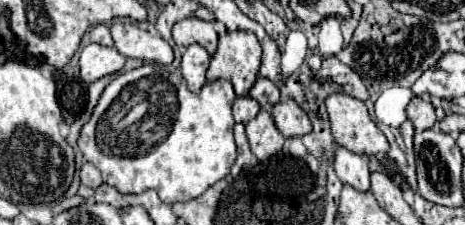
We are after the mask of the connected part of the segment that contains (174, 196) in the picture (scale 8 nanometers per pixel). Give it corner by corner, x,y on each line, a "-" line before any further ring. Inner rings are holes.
142,65
134,71
120,73
102,93
92,119
84,125
78,145
84,153
84,159
100,169
104,183
116,187
120,193
144,193
146,189
156,189
164,203
190,201
202,195
210,185
224,179
230,173
232,163
236,161
234,145
234,117
232,105
236,93
230,81
206,83
200,93
192,93
186,87
180,71
164,71
154,65
-
140,83
148,83
150,89
140,91
-
148,101
148,109
142,115
132,113
138,103

